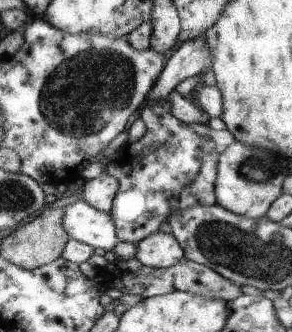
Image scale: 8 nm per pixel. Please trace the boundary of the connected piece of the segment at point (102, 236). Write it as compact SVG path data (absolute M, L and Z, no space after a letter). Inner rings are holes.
M82 199L67 204L62 224L70 239L112 250L119 242L117 228L110 213L99 211Z

